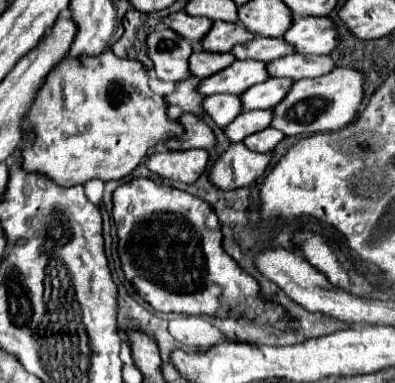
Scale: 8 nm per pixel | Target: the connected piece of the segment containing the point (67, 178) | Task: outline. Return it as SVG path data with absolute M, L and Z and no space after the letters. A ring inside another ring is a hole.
M111 49L99 53L97 57L87 57L87 55L83 55L83 57L69 57L69 55L65 55L63 61L59 61L59 63L51 69L51 73L45 77L41 89L39 89L37 95L35 95L33 105L31 105L29 111L25 113L25 121L27 121L27 127L23 129L23 135L21 135L21 149L19 149L19 151L21 151L21 169L27 171L27 173L41 173L41 175L49 177L53 183L57 183L59 187L83 185L83 183L87 183L89 179L111 181L111 179L127 177L127 175L147 157L147 149L149 149L149 147L155 147L155 145L163 143L165 139L183 133L183 131L181 131L181 125L179 125L177 121L173 121L173 119L167 117L163 97L157 95L157 93L153 93L153 91L149 89L149 85L147 85L147 71L141 67L141 63L131 61L131 59L119 59L119 57L115 57L115 55L111 53ZM29 133L35 135L33 141L27 137Z

